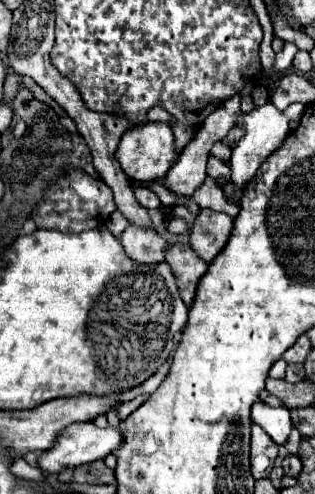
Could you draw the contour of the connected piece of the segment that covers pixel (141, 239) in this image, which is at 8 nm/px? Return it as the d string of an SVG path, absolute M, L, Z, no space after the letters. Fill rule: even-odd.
M131 224L119 240L127 250L127 256L131 256L135 262L153 264L165 260L167 242L155 228L141 228Z

